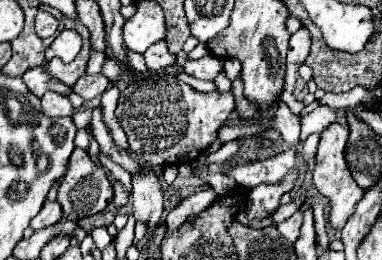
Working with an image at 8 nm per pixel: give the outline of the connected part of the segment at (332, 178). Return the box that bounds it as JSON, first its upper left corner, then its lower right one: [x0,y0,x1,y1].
[313,122,363,230]

